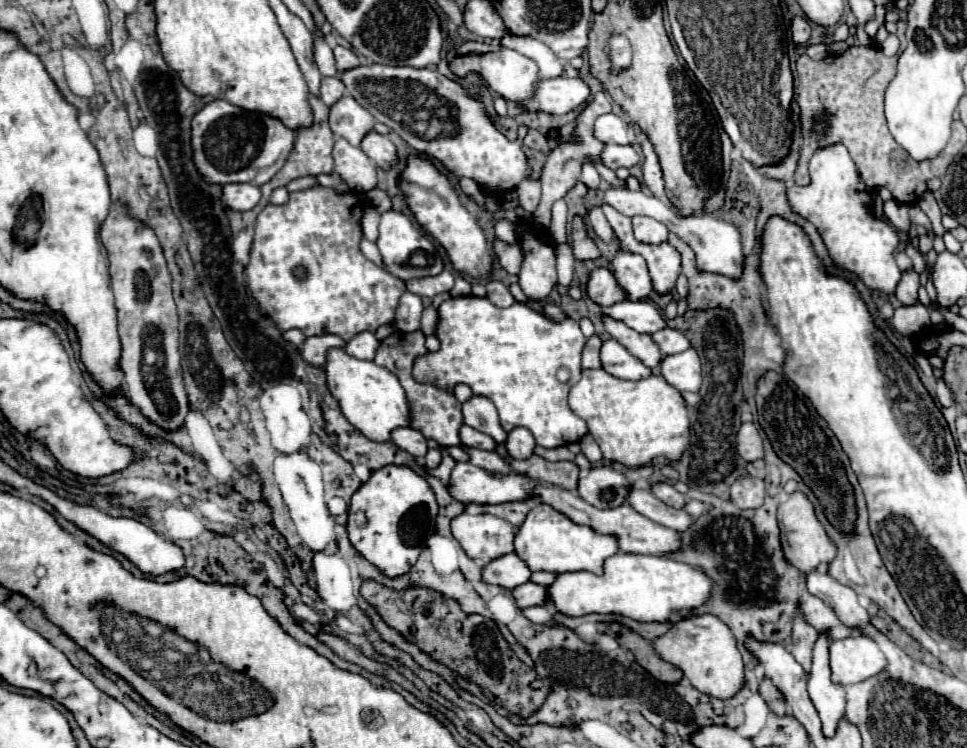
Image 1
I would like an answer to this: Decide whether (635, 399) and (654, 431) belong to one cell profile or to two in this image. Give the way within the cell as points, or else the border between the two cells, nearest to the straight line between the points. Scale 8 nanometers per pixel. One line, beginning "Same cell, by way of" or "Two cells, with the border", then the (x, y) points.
Same cell, by way of (649, 416)

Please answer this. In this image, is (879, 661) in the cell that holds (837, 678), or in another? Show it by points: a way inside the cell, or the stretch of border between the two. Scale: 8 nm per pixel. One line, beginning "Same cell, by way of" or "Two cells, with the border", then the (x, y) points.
Same cell, by way of (857, 671)

